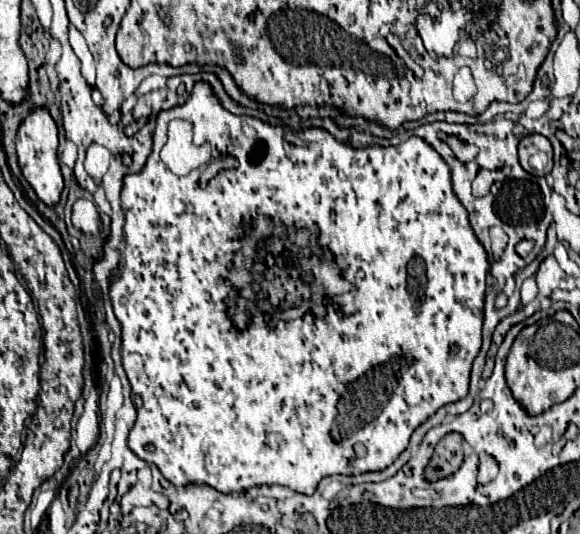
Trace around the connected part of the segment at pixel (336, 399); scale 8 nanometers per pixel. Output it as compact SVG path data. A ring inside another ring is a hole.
M199 80L199 82L195 82L195 86L193 86L193 92L191 92L191 94L189 94L189 98L187 98L187 102L185 102L185 104L181 104L181 106L173 106L173 108L169 108L169 110L161 110L161 112L159 112L159 114L157 114L157 126L155 126L155 132L153 132L153 150L151 150L151 154L149 154L149 158L147 158L147 162L145 162L145 166L143 166L143 168L141 168L141 172L139 172L139 174L127 174L127 176L125 176L125 178L123 178L123 190L121 190L121 208L123 208L123 212L125 212L125 226L123 226L123 236L125 236L125 250L123 250L123 264L121 264L121 268L117 268L117 270L115 270L115 272L113 272L113 274L111 274L111 276L109 276L109 296L111 296L111 304L113 304L113 312L115 312L115 318L117 318L117 320L119 320L119 324L121 324L121 358L123 358L123 368L125 368L125 374L127 374L127 378L129 378L129 382L131 382L131 392L133 392L133 394L135 394L135 396L131 396L131 400L133 400L133 404L135 404L135 408L137 408L137 420L135 420L135 426L133 426L133 430L131 430L131 432L129 432L129 448L131 448L131 450L133 450L133 452L135 452L135 454L137 454L137 456L139 456L139 458L143 458L143 460L147 460L147 462L151 462L151 464L155 464L155 466L157 466L157 468L159 468L159 470L161 470L161 474L163 474L163 476L165 476L165 478L167 478L167 480L169 480L169 482L173 482L173 484L175 484L175 486L189 486L189 484L207 484L207 486L211 486L211 488L215 488L215 490L219 490L219 492L223 492L223 494L233 494L233 492L243 492L243 490L247 490L247 488L251 488L251 486L271 486L271 484L281 484L281 486L287 486L287 488L291 488L291 490L295 490L295 492L301 492L301 494L313 494L313 492L315 492L315 490L317 490L317 484L319 484L319 482L321 482L321 478L325 478L325 476L333 476L333 474L345 474L345 476L351 476L351 474L363 474L363 472L379 472L379 470L385 470L385 468L387 468L387 466L389 466L389 464L393 464L393 462L395 462L395 458L397 458L397 456L399 456L399 454L401 454L401 452L403 452L403 450L405 450L405 448L407 448L407 444L409 444L409 438L411 438L411 434L413 434L413 432L415 432L415 428L417 428L417 426L419 426L419 424L423 424L423 422L425 422L425 420L427 420L427 418L429 418L429 416L433 416L433 414L435 414L435 412L437 412L437 410L439 410L439 408L441 408L441 406L445 406L445 404L451 404L451 402L457 402L457 400L461 400L461 398L465 398L465 396L467 396L467 390L469 390L469 372L471 372L471 364L473 364L473 360L475 360L475 356L477 356L477 354L479 354L479 351L480 351L480 348L481 348L481 324L483 324L483 300L485 300L485 278L487 278L487 272L489 272L489 260L487 260L487 252L485 252L485 248L483 248L483 244L481 244L481 242L479 242L479 240L477 240L477 236L475 236L475 232L473 232L473 228L471 228L471 224L469 224L469 214L467 214L467 210L465 210L465 206L463 206L463 204L461 204L461 202L459 202L459 198L457 198L457 196L455 196L455 192L453 192L453 188L451 188L451 170L449 170L449 166L447 166L447 162L445 162L445 160L443 160L443 158L441 158L441 156L439 156L439 154L437 154L437 152L435 152L435 150L433 150L433 146L431 146L431 144L427 144L427 142L425 142L425 140L423 140L423 138L419 138L419 136L411 136L411 138L409 138L409 140L405 140L405 142L401 142L401 144L397 144L397 146L387 146L387 148L385 148L385 146L369 146L369 150L363 150L363 148L355 148L355 146L351 146L351 144L343 144L343 142L339 142L339 140L335 140L335 138L333 138L333 136L331 136L331 134L329 134L329 132L327 132L327 130L323 130L323 128L301 128L301 130L299 130L299 132L295 132L295 130L291 130L291 128L289 128L289 130L287 130L287 128L283 128L283 126L271 126L271 124L267 124L267 122L263 122L263 120L259 120L259 118L253 118L253 116L235 116L235 114L231 114L231 112L229 112L229 110L225 110L225 108L223 108L223 106L221 106L221 102L219 102L219 98L217 98L217 96L215 96L215 94L213 94L213 88L211 88L211 84L209 84L209 82L203 82L203 80ZM175 119L181 119L181 120L189 120L189 122L193 122L193 132L195 132L195 142L197 142L197 144L203 144L203 142L205 142L205 140L209 140L209 144L211 144L211 148L213 148L213 149L212 149L212 155L213 155L213 158L217 158L217 156L219 156L219 154L221 154L221 156L227 156L227 154L231 154L231 155L228 155L228 156L227 156L227 160L224 160L224 159L223 159L223 158L221 158L221 157L219 157L219 158L217 158L217 159L216 159L216 160L214 160L214 161L212 161L212 162L211 162L211 163L210 163L210 164L209 164L209 165L208 165L208 166L207 166L207 168L206 168L206 170L205 170L205 171L204 171L204 172L202 172L202 173L201 173L201 175L200 175L200 178L199 178L199 176L193 176L193 172L191 172L191 174L187 174L187 176L175 176L175 174L173 174L173 172L171 172L171 170L167 170L167 166L165 166L165 164L163 164L163 162L161 162L161 158L159 158L159 150L161 150L161 146L163 146L163 144L165 144L165 140L167 140L167 130L168 130L168 125L169 125L169 122L170 122L170 121L171 121L171 120L175 120ZM257 212L263 212L263 214L269 214L269 216L277 216L277 220L271 220L271 228L270 228L270 226L269 226L269 224L268 224L268 222L267 222L267 216L264 216L264 215L259 215L259 216L258 216L258 218L256 218L256 219L255 219L255 220L254 220L254 221L253 221L253 222L252 222L252 223L249 223L249 222L246 222L246 221L243 221L243 222L242 222L242 223L241 223L241 224L240 224L240 226L241 226L241 227L242 227L242 228L246 228L246 227L247 227L247 226L250 226L250 225L251 225L251 226L252 226L252 227L253 227L253 230L252 230L252 233L251 233L251 234L250 234L250 236L249 236L249 237L248 237L248 236L247 236L247 235L246 235L246 234L245 234L245 236L244 236L244 239L245 239L245 240L253 240L253 254L251 254L251 260L253 260L253 270L251 270L251 290L253 290L253 292L255 292L255 294L259 294L259 296L257 296L257 298L253 298L253 302L255 302L255 304L257 304L257 306L263 306L263 312L265 312L265 314L267 314L267 316L269 316L269 318L271 318L271 320L293 320L293 318L299 318L299 312L303 312L303 304L305 304L305 302L307 302L307 304L309 304L309 302L311 302L311 298L312 298L312 300L313 300L313 302L314 302L314 307L315 307L315 308L316 308L316 307L318 307L318 305L317 305L317 304L321 304L321 300L319 300L319 296L322 296L322 295L325 295L325 294L329 294L329 295L331 295L331 296L335 296L335 295L340 295L340 294L343 294L343 293L345 293L345 292L349 292L349 291L351 291L351 289L352 289L352 285L351 285L351 283L350 283L350 282L355 282L355 286L359 286L359 288L357 288L357 290L355 290L355 292L349 292L349 294L345 294L345 296L343 296L343 298L339 298L339 300L337 300L337 302L329 302L329 314L327 314L327 316L325 316L325 318L321 318L321 320L315 320L315 316L311 316L311 314L307 314L307 316L305 316L305 320L295 320L295 322L279 322L279 324L277 324L277 328L269 328L269 326L267 326L267 316L265 316L265 314L259 314L259 316L253 316L253 320L251 320L251 322L249 322L249 328L247 328L247 330L245 330L245 332L237 332L237 330L235 330L235 328L233 328L233 324L231 324L231 318L229 318L229 314L231 314L231 312L233 312L233 310L229 310L229 308L227 308L227 306L225 306L225 304L223 304L223 298L225 298L225 296L227 296L227 292L229 292L229 284L227 284L227 278L225 278L225 276L227 276L227 268L229 268L229 266L231 266L231 260L233 260L233 248L237 248L237 246L235 246L235 244L239 244L239 240L237 240L237 236L239 236L239 234L237 234L237 228L235 228L235 226L237 226L237 224L239 224L239 222L241 222L241 220L243 220L243 218L245 218L245 216L257 216ZM297 220L299 220L299 222L301 222L301 224L303 224L303 226L309 226L309 230L307 230L307 228L303 228L303 226L297 226L297 224L295 224L295 222L297 222ZM323 249L325 249L325 250L330 250L330 251L331 251L331 252L332 252L332 255L333 255L333 260L332 260L332 264L333 264L333 265L334 265L334 266L333 266L333 265L326 265L326 264L321 264L321 263L319 263L319 259L318 259L318 258L321 258L321 260L329 260L329 252L327 252L327 254L325 254L325 252L323 252ZM337 306L341 306L341 308L343 308L343 310L345 310L345 314L349 314L349 316L343 316L343 314L341 314L341 312L339 312L339 310L337 310ZM147 442L151 442L151 444L155 444L155 452L145 452L145 450L143 450L143 446L145 446L145 444L147 444ZM357 444L361 444L361 446L363 446L363 448L365 448L365 456L357 456L357 452L355 452L355 446L357 446Z

